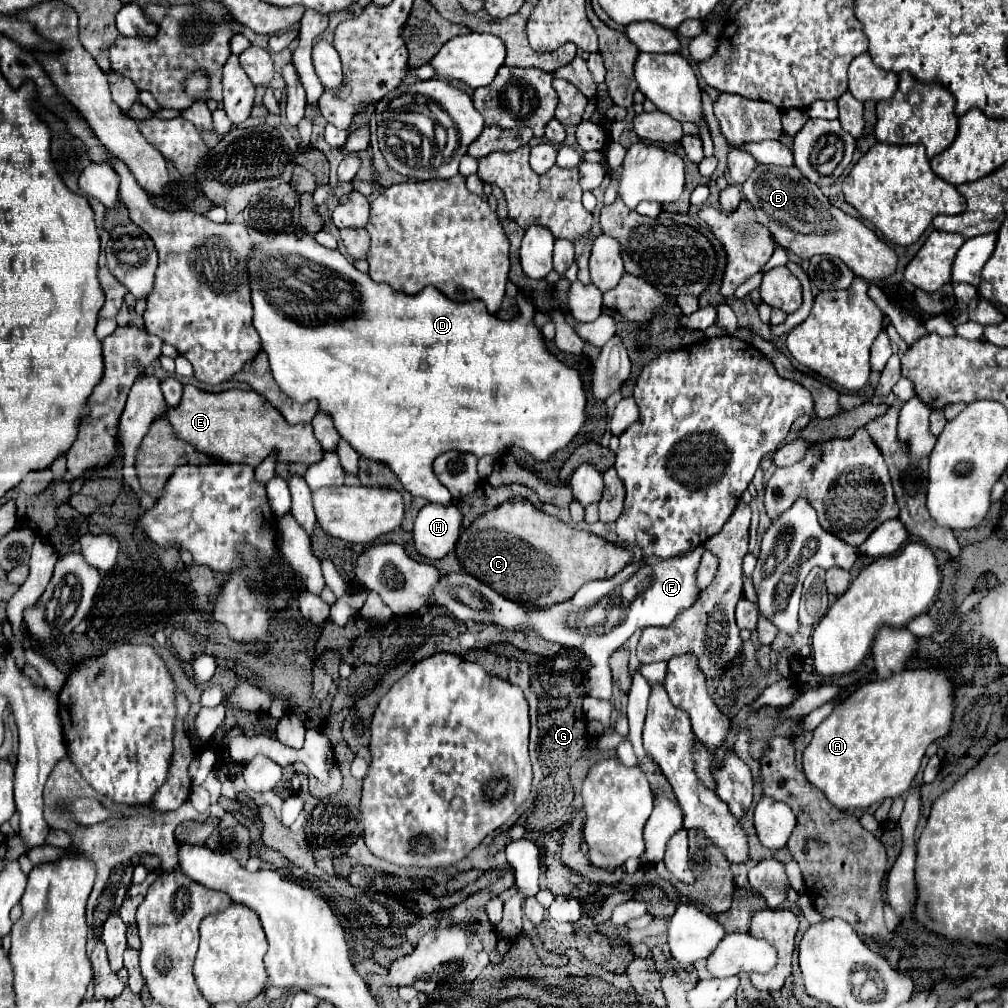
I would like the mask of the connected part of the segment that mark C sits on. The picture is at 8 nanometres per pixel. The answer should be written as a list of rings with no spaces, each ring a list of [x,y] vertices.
[[[521,497],[509,499],[501,507],[483,513],[469,529],[461,533],[457,541],[457,559],[465,567],[465,573],[475,575],[481,583],[489,585],[511,601],[535,603],[539,607],[549,607],[553,603],[571,599],[583,583],[613,577],[629,563],[631,555],[631,551],[625,551],[595,533],[571,529],[571,525],[535,509],[527,499]]]

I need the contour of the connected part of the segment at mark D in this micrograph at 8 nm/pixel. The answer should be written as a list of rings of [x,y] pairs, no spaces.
[[[275,235],[263,243],[255,243],[253,255],[247,263],[247,273],[249,273],[249,287],[251,287],[251,301],[253,301],[253,327],[257,329],[261,341],[263,341],[263,351],[269,357],[271,363],[271,373],[277,385],[285,395],[291,399],[305,403],[311,399],[317,399],[319,411],[331,415],[335,429],[339,435],[363,457],[385,463],[401,481],[403,489],[409,491],[413,497],[423,497],[433,503],[447,505],[451,503],[450,492],[437,479],[433,473],[433,461],[437,455],[445,451],[461,451],[461,453],[475,453],[477,457],[483,455],[493,455],[497,457],[503,453],[507,447],[521,447],[527,453],[531,453],[539,461],[547,461],[555,451],[563,449],[575,435],[577,431],[585,425],[585,391],[583,383],[579,379],[579,373],[561,361],[557,361],[543,343],[541,331],[533,323],[535,309],[527,297],[519,297],[519,317],[513,321],[501,321],[495,315],[491,315],[481,301],[469,301],[469,303],[455,303],[447,299],[441,291],[435,287],[425,287],[419,291],[419,295],[403,295],[395,293],[393,287],[387,283],[375,283],[367,273],[361,273],[349,263],[337,249],[325,249],[319,245],[311,235]]]

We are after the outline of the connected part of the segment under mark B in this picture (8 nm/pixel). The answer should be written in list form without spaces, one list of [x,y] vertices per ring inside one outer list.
[[[759,165],[749,179],[741,185],[747,201],[755,205],[757,221],[767,225],[779,247],[789,249],[801,259],[811,259],[813,255],[833,255],[847,263],[847,267],[863,279],[881,281],[895,273],[899,257],[897,253],[865,227],[855,217],[833,207],[823,191],[811,183],[797,167],[775,167]]]

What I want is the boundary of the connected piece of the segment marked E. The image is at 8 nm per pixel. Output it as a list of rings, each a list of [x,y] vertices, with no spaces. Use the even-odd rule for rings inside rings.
[[[185,385],[183,399],[177,409],[167,409],[175,435],[199,451],[219,457],[225,463],[247,463],[257,467],[275,453],[277,463],[317,463],[323,459],[323,447],[313,435],[311,423],[287,425],[283,415],[255,391],[229,389],[223,393],[207,393],[195,385]]]

